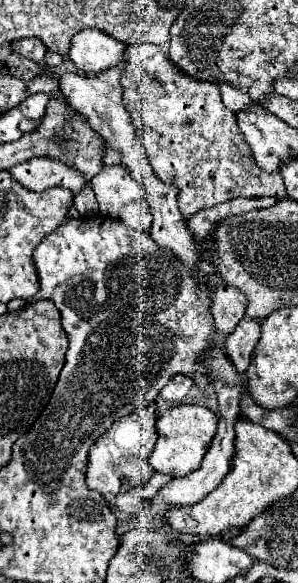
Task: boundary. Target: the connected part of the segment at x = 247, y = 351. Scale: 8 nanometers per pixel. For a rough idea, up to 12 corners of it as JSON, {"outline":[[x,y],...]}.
{"outline":[[242,319],[226,337],[236,369],[248,369],[260,339],[260,323]]}

